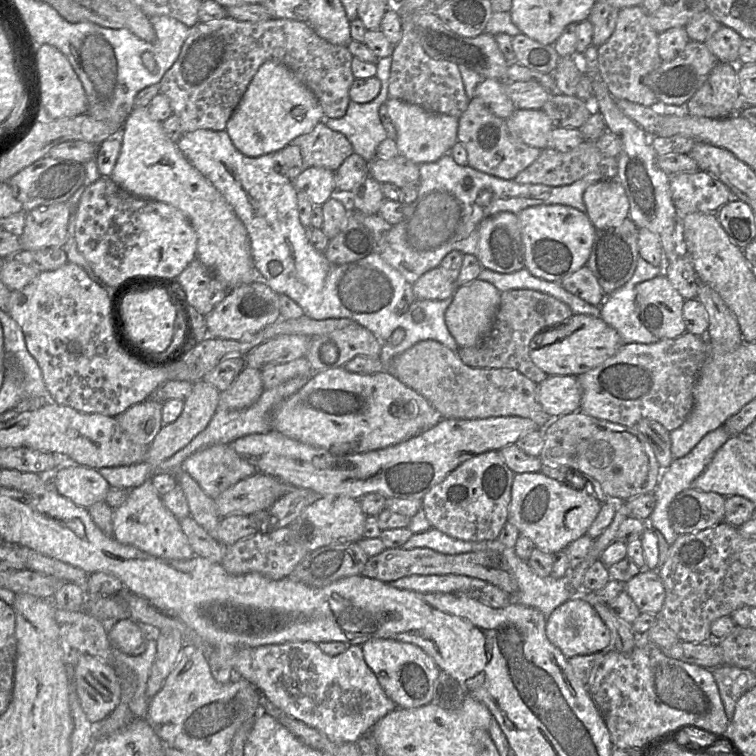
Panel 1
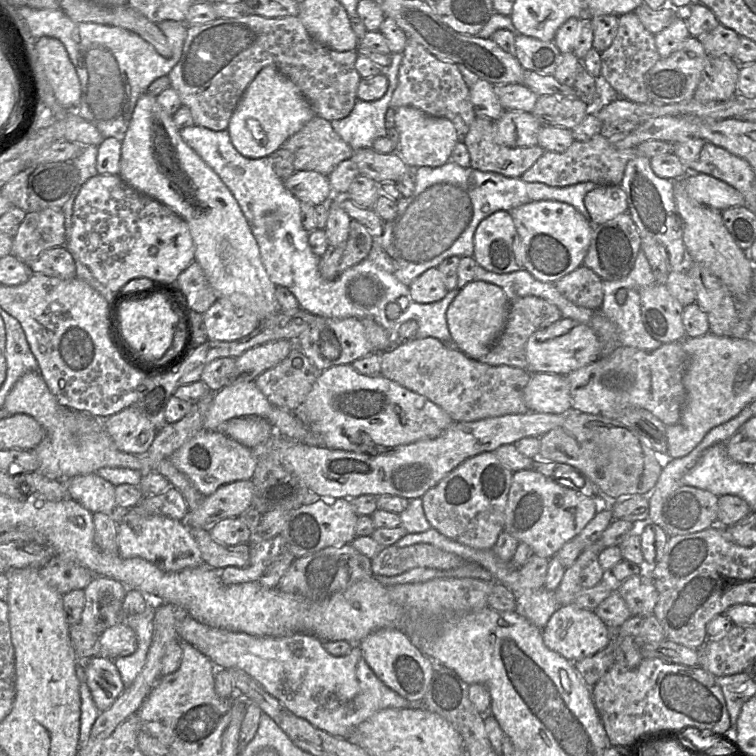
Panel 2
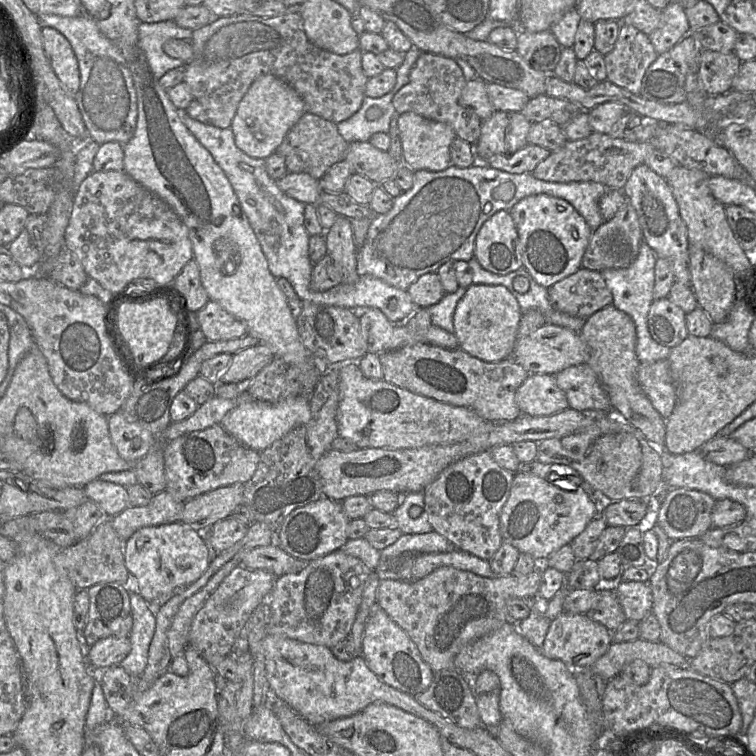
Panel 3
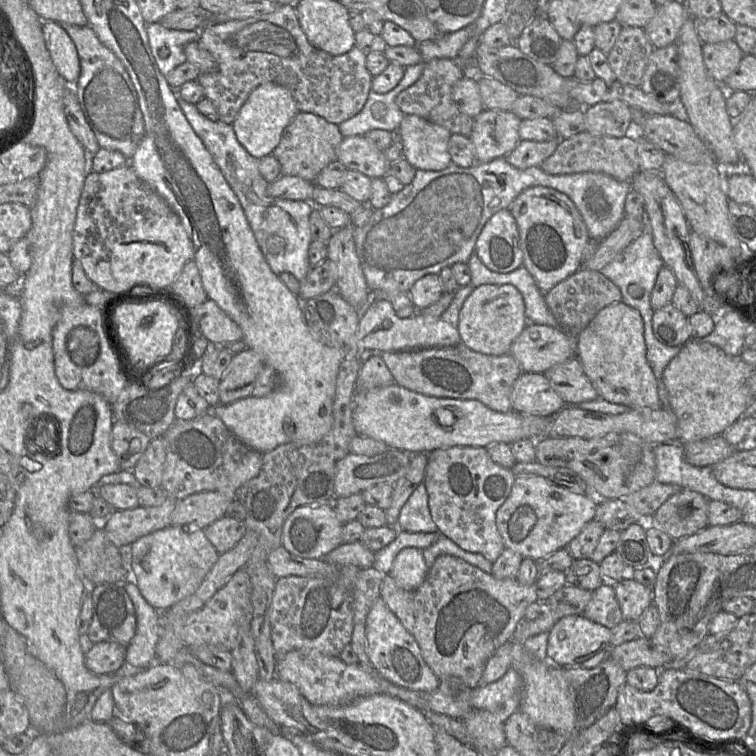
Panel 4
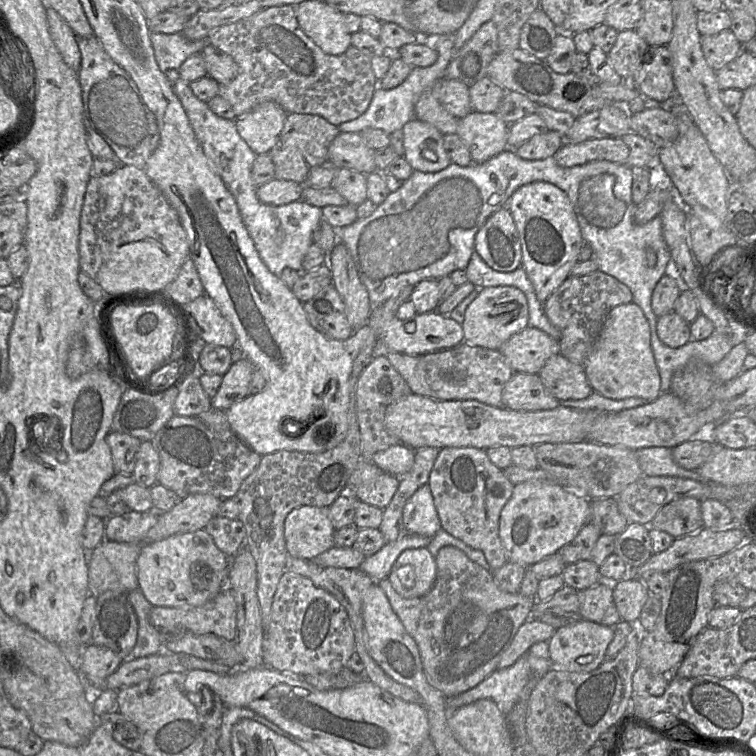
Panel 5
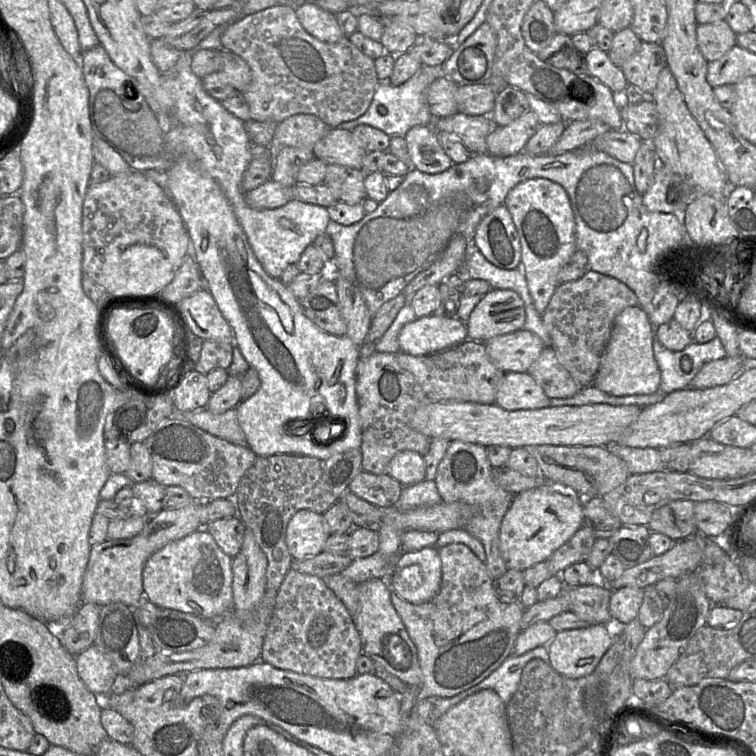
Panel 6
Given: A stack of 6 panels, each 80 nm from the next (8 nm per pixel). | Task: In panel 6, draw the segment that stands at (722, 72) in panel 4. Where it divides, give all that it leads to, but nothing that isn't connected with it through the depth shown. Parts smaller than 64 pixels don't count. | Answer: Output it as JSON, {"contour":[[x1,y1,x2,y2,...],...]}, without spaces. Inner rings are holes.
{"contour":[[725,20,697,25,697,44,708,62,718,60,737,45,736,36]]}

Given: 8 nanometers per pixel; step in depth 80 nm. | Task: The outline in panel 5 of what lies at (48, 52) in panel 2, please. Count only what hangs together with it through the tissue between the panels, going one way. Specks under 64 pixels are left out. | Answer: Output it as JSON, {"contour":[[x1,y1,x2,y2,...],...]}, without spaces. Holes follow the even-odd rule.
{"contour":[[47,9,47,24,50,36,64,62,74,71,78,71,81,64,81,52,75,32,54,9]]}

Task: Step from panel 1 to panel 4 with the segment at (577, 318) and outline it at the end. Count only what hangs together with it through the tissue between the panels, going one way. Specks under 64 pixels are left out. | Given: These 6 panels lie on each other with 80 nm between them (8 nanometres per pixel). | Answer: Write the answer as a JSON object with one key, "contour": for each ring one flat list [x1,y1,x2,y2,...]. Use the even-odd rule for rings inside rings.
{"contour":[[528,323,512,343,509,354,518,362,523,373,544,373,549,368,576,356,576,337,567,330]]}

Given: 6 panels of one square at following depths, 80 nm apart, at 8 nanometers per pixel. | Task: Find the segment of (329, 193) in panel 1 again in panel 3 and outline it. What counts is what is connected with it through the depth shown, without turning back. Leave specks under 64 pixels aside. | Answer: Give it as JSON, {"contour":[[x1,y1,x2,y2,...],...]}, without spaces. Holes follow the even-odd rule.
{"contour":[[287,173,277,180,278,187,288,196,304,203,319,203,323,192,319,179,308,173]]}

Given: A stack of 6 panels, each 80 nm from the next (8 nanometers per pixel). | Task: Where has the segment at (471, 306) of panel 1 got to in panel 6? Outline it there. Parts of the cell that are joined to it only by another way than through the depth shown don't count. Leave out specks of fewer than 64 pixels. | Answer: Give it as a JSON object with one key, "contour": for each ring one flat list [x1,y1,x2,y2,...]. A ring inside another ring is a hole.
{"contour":[[491,289,482,296,466,324,470,340,487,340,521,330,526,313,522,298,513,290]]}

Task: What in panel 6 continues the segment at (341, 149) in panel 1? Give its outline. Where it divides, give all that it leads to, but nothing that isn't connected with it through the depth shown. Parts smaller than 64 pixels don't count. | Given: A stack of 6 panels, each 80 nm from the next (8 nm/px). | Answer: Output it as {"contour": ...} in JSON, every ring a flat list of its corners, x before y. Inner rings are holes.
{"contour":[[296,114,278,123,271,144,269,158,271,161,271,179,287,187,297,185,299,168,315,158,314,145,332,128,319,117,311,114]]}

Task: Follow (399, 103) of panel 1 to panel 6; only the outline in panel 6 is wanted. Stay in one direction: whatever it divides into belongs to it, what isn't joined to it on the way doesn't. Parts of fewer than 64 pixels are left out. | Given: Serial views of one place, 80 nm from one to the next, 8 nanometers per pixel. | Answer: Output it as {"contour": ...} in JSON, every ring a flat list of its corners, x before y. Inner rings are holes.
{"contour":[[414,126,404,138,413,168,427,174,438,174,452,166,452,160,440,145,438,131,432,126]]}

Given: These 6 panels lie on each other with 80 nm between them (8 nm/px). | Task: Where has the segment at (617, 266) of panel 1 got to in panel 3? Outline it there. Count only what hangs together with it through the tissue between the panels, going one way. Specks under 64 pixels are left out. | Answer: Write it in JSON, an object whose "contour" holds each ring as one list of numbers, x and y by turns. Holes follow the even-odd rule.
{"contour":[[626,200,611,220,605,221,593,230,582,257,582,267,599,272,606,269,626,268,635,260,642,242,642,231,636,210]]}

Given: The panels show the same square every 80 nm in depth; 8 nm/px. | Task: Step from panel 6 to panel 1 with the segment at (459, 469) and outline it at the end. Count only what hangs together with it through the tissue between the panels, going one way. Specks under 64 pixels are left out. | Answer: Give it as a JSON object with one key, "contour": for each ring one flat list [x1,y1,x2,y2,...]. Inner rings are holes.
{"contour":[[499,451,478,454,461,463,424,495,425,516,431,527,450,537,471,542,496,540,508,522,514,475]]}

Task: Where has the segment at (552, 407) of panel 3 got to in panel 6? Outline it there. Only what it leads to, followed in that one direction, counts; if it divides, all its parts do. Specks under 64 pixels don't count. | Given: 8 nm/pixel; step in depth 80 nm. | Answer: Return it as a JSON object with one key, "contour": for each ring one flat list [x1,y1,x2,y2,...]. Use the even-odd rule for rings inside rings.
{"contour":[[507,372,500,381,495,404,507,411,550,406,550,398,528,372]]}

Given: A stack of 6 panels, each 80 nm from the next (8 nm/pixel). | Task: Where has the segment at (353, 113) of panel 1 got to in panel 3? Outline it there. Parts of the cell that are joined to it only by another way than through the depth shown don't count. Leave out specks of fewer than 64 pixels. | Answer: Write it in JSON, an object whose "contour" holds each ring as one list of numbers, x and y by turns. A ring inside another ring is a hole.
{"contour":[[408,51,401,65,396,69,397,79,390,92,380,98,365,96,361,107,348,119,337,124,337,129,348,142,369,141,377,132,389,133,392,117,397,113,392,99,394,95,409,81,409,74,413,67,405,63]]}

